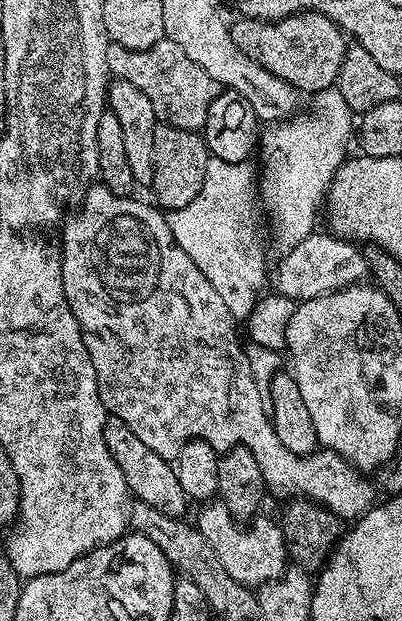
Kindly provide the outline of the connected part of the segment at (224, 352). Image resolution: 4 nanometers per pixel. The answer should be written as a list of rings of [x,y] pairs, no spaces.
[[[103,185],[90,186],[84,192],[80,203],[81,211],[75,212],[69,220],[66,218],[64,220],[65,228],[61,231],[61,251],[59,250],[61,280],[63,281],[63,293],[67,297],[67,305],[75,317],[81,330],[81,340],[84,341],[87,353],[91,357],[91,365],[95,369],[97,378],[97,388],[101,391],[101,400],[106,412],[117,415],[119,421],[124,421],[133,430],[135,437],[139,437],[139,441],[143,441],[143,445],[147,445],[147,449],[155,449],[155,453],[159,453],[159,457],[170,461],[176,460],[183,445],[193,439],[207,441],[207,445],[211,445],[218,453],[224,453],[233,447],[246,447],[251,453],[251,457],[255,457],[255,461],[259,461],[259,473],[263,473],[266,492],[272,498],[274,495],[275,498],[281,499],[280,501],[296,498],[310,499],[312,503],[317,503],[331,513],[342,517],[348,517],[348,515],[360,517],[374,506],[378,496],[376,497],[377,491],[373,488],[372,481],[369,480],[370,476],[358,471],[344,456],[327,450],[311,455],[296,455],[291,453],[291,449],[287,449],[287,445],[283,445],[283,441],[279,441],[273,428],[272,418],[267,414],[267,399],[263,394],[262,384],[261,387],[257,384],[257,379],[253,376],[253,367],[249,364],[249,355],[241,348],[241,343],[237,340],[238,320],[234,319],[232,313],[227,309],[223,297],[219,297],[215,285],[211,285],[211,281],[207,281],[207,277],[203,277],[199,265],[195,265],[195,261],[191,261],[191,257],[179,247],[169,228],[168,218],[152,202],[149,202],[150,204],[140,203],[137,197],[120,199],[118,195],[111,193],[111,189],[107,189]]]

